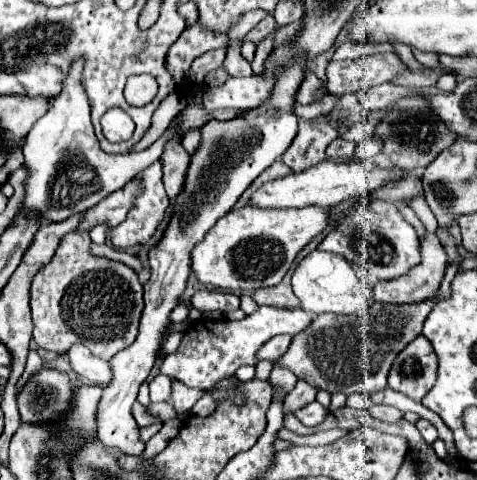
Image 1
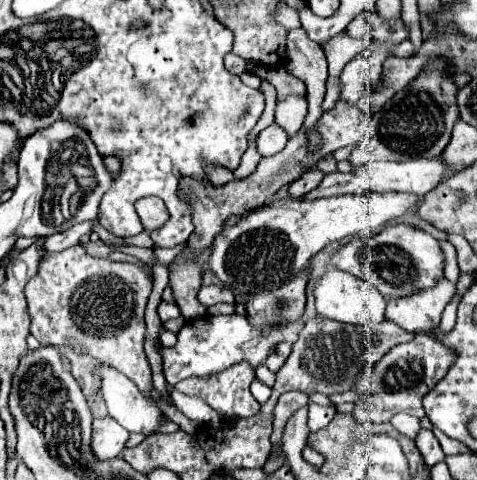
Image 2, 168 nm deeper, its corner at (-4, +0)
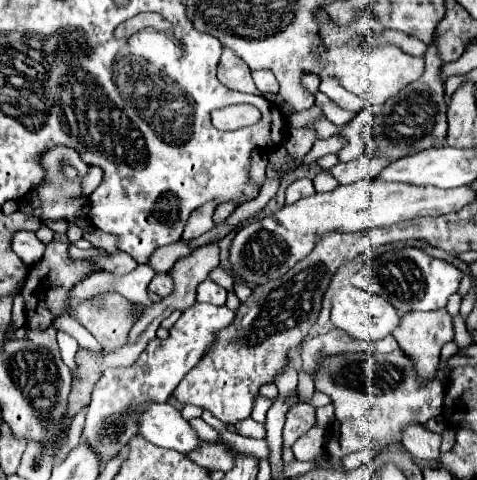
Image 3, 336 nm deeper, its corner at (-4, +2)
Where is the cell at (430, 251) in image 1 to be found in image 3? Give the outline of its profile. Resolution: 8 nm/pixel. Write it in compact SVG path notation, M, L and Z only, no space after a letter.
M441 308L441 312L407 312L399 320L399 328L395 328L393 336L397 338L401 350L409 354L415 362L417 374L423 382L435 376L435 366L439 362L439 352L441 346L449 340L453 340L453 324L451 324L451 314Z

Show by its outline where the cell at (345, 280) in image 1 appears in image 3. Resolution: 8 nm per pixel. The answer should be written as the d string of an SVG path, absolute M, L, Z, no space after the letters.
M343 286L331 298L331 324L335 328L345 330L353 338L359 338L365 342L377 342L379 338L391 334L391 330L399 324L399 316L397 316L397 310L381 296L363 292L357 286Z

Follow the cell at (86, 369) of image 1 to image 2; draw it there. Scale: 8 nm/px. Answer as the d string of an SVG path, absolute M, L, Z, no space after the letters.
M97 362L97 376L101 380L101 392L103 392L107 410L123 428L127 428L129 432L145 434L145 436L151 436L159 430L159 426L163 424L163 418L165 418L163 410L157 406L157 402L151 402L125 374L115 370L113 366Z

